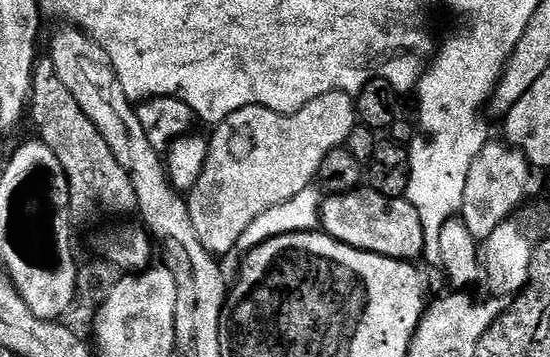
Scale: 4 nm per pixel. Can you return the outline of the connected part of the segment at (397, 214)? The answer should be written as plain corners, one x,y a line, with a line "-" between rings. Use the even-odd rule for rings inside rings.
368,187
326,196
321,202
320,228
353,249
378,253
380,257
390,257
396,261
413,263
420,253
426,252
423,223
413,204
405,197
379,195

